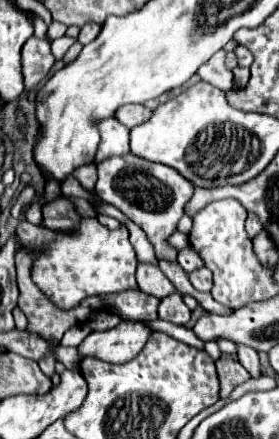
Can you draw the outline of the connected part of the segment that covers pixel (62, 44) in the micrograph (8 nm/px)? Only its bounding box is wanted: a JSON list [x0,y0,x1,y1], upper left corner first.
[52,35,76,59]

